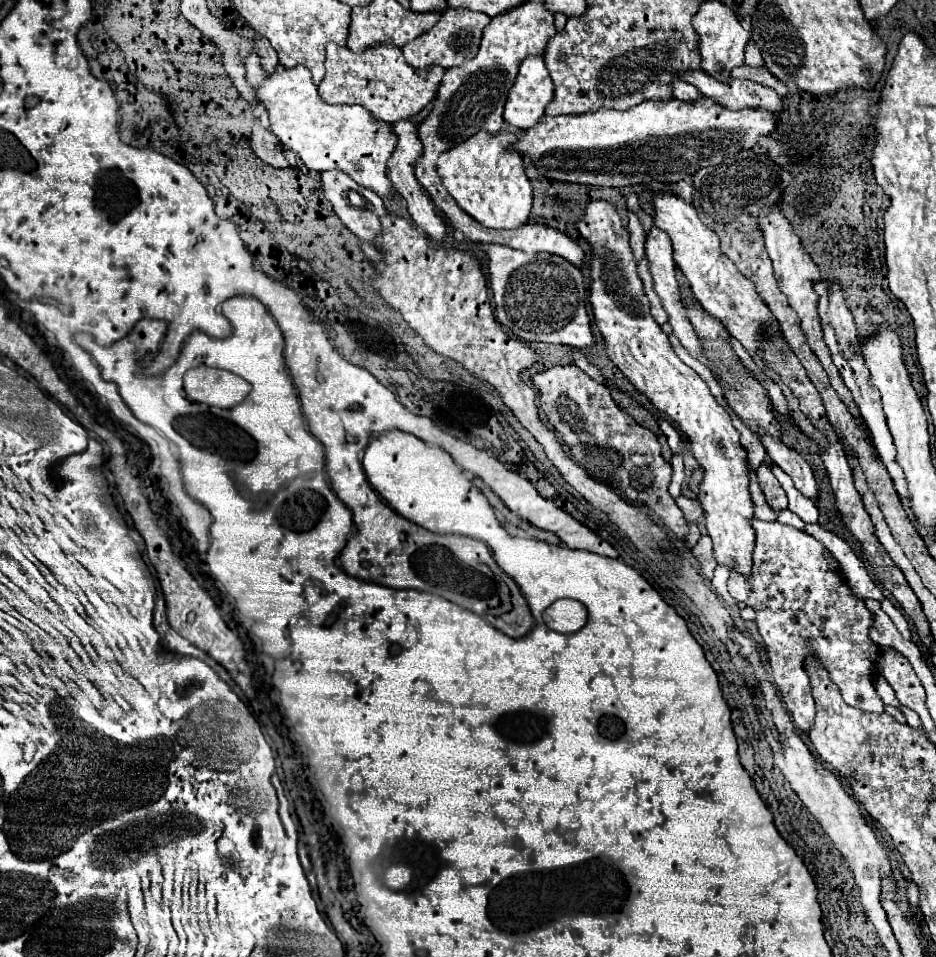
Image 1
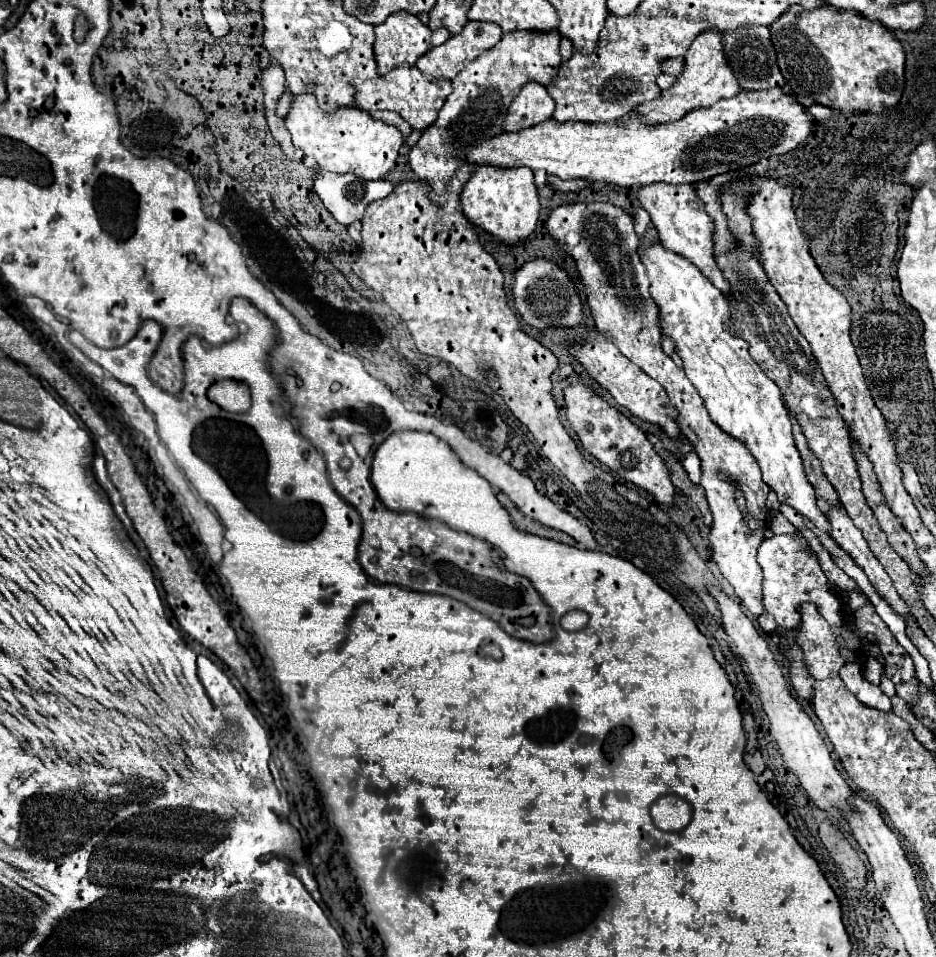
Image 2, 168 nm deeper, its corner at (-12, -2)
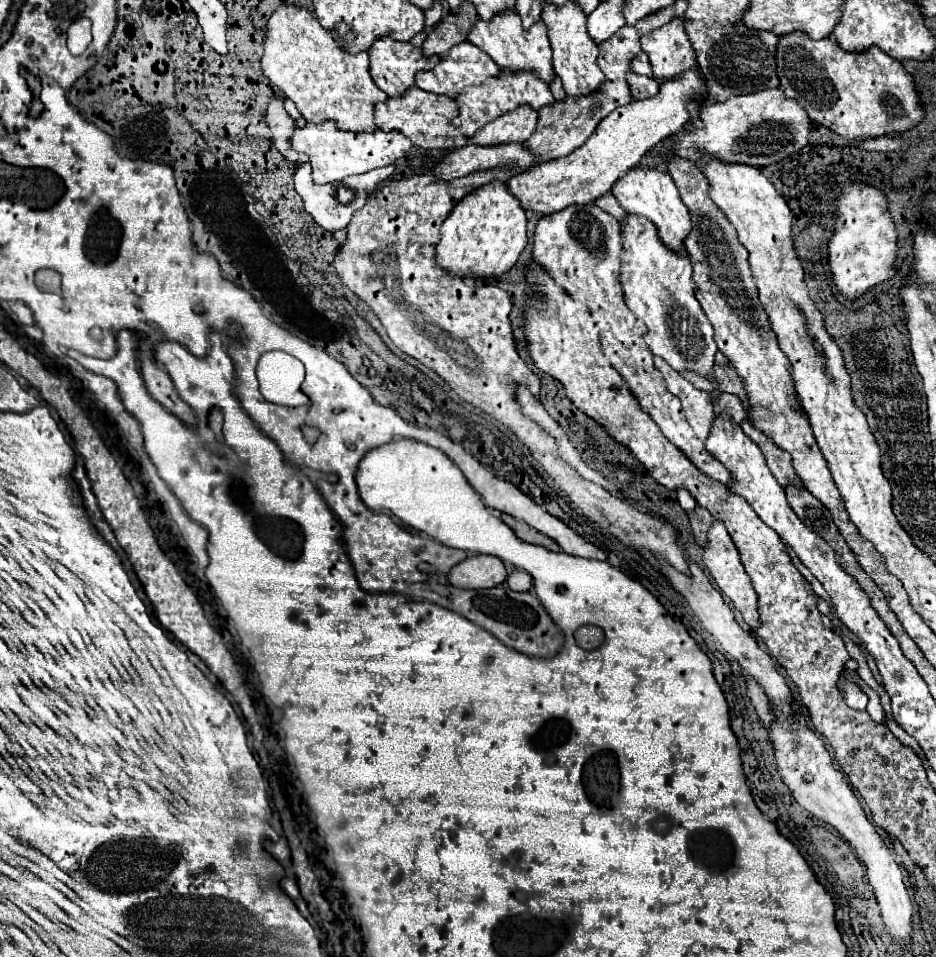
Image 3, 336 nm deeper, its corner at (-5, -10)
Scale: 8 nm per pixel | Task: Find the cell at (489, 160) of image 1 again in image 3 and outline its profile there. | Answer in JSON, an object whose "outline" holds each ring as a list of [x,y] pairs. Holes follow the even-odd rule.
{"outline":[[[489,183],[457,203],[441,225],[437,265],[457,277],[487,279],[507,273],[527,245],[527,217],[521,205],[507,193],[507,185]]]}

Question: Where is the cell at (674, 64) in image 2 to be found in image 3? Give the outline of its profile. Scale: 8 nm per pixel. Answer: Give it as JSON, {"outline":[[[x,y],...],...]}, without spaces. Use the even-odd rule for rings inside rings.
{"outline":[[[641,51],[641,53],[637,53],[635,57],[633,57],[633,61],[631,61],[631,69],[635,71],[635,73],[639,73],[639,75],[647,75],[647,77],[651,77],[651,67],[649,67],[649,57]]]}

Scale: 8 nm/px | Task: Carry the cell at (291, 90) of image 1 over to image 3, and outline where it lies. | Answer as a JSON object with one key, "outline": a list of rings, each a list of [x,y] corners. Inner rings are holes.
{"outline":[[[303,119],[297,121],[297,131],[295,131],[291,143],[299,153],[307,153],[311,157],[315,183],[341,181],[347,175],[359,175],[359,173],[367,173],[377,167],[391,165],[397,159],[405,157],[413,147],[413,143],[403,135],[385,133],[379,129],[375,133],[353,133],[353,131],[341,133],[333,121],[307,125]]]}

